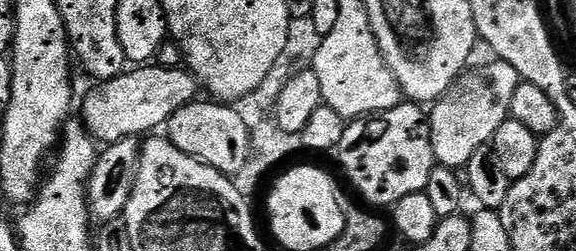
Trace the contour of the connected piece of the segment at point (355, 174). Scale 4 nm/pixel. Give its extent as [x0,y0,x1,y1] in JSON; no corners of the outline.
[336,100,436,208]

